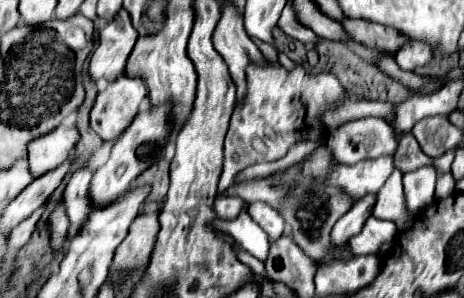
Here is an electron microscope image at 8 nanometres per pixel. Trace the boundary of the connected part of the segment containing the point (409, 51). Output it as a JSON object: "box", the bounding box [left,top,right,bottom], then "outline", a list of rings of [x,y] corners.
{"box":[395,40,433,72],"outline":[[[411,40],[411,44],[407,44],[407,48],[403,48],[403,52],[397,52],[395,62],[399,64],[401,70],[413,72],[413,70],[425,66],[431,58],[433,58],[433,52],[431,52],[431,48],[427,48],[427,42]]]}

